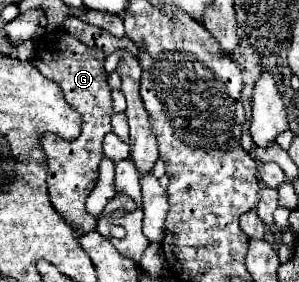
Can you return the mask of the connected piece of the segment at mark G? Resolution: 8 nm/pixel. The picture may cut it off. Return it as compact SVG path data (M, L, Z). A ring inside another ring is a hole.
M53 30L43 34L37 40L37 54L33 58L33 64L39 68L39 72L53 82L57 82L65 94L65 100L77 108L77 112L83 118L81 134L75 140L63 140L55 134L47 134L41 140L41 146L47 156L49 172L47 172L47 186L49 196L55 206L55 210L67 218L69 224L73 224L79 232L91 232L97 222L91 214L85 210L85 200L89 192L93 190L93 182L97 180L99 162L103 156L101 142L103 136L111 130L111 88L107 84L107 72L103 68L105 54L97 48L89 48L71 34L63 30Z

